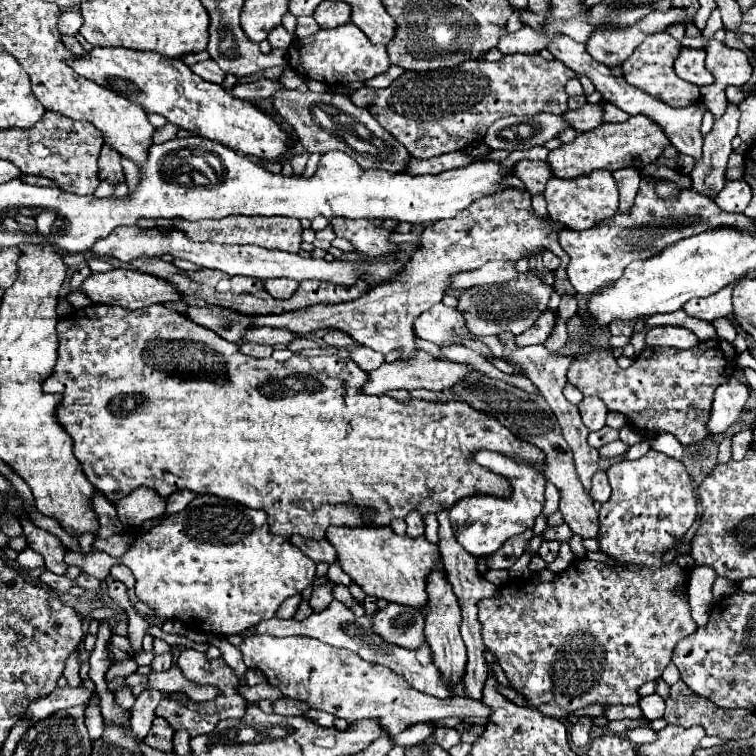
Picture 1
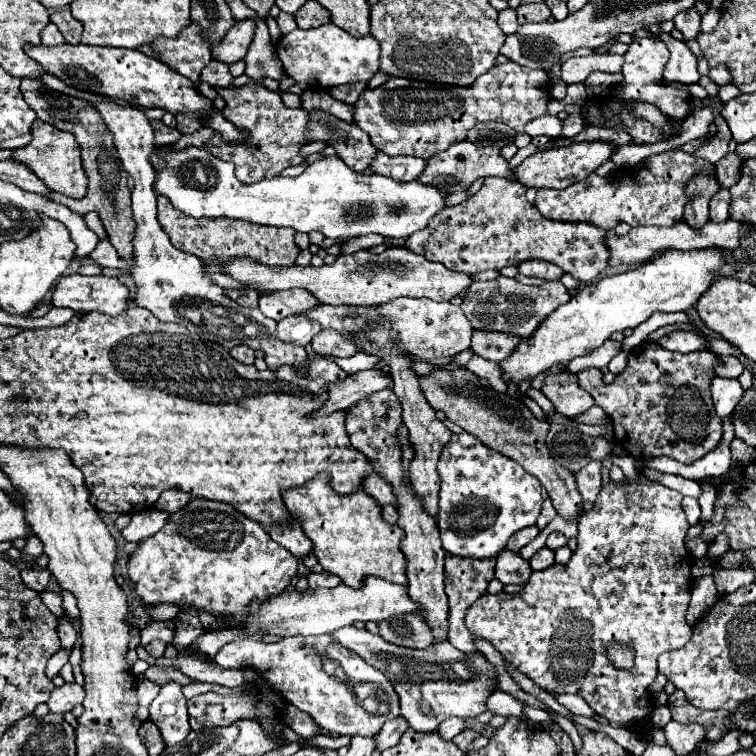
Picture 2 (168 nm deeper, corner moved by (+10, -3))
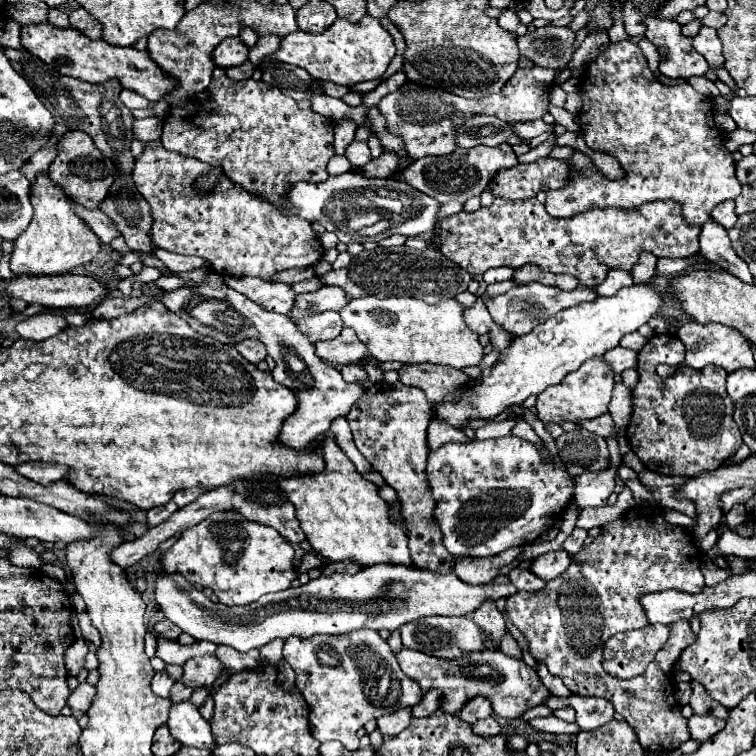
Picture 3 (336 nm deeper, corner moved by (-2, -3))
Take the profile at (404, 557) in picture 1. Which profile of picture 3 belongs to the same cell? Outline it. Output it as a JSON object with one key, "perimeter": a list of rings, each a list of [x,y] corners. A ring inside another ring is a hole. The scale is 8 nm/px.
{"perimeter":[[[326,436],[320,444],[320,452],[326,460],[324,472],[278,482],[280,490],[296,506],[300,528],[312,548],[328,562],[352,560],[362,568],[380,562],[412,566],[410,550],[406,546],[408,536],[404,534],[400,522],[392,518],[392,508],[380,498],[380,488],[356,472],[354,464],[340,450],[334,438]]]}

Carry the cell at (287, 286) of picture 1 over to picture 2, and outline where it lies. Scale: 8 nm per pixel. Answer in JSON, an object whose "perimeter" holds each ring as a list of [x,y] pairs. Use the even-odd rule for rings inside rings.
{"perimeter":[[[278,290],[266,296],[260,296],[260,310],[272,320],[282,320],[290,314],[304,314],[320,302],[308,290]]]}

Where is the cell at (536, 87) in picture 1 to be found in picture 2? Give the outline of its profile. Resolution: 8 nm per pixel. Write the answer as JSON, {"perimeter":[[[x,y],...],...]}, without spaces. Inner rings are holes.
{"perimeter":[[[506,62],[482,74],[470,88],[390,78],[386,84],[360,94],[354,104],[354,120],[370,136],[376,150],[388,156],[406,154],[428,160],[436,152],[448,150],[450,144],[462,142],[466,130],[474,128],[476,122],[496,120],[522,132],[526,122],[546,114],[548,102],[548,80],[542,76],[542,70]]]}

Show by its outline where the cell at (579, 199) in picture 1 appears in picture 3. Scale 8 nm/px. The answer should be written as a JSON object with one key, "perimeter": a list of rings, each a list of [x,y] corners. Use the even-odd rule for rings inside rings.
{"perimeter":[[[624,40],[610,44],[584,72],[580,94],[584,98],[584,106],[580,112],[580,128],[586,144],[592,150],[604,150],[606,154],[612,154],[618,158],[622,168],[626,170],[626,176],[622,180],[611,181],[591,179],[592,174],[598,178],[604,178],[596,166],[584,164],[584,160],[578,160],[578,154],[574,154],[570,160],[580,168],[576,172],[576,180],[568,184],[568,188],[552,190],[546,198],[546,210],[554,218],[570,218],[576,214],[582,214],[592,208],[620,208],[620,210],[634,210],[640,208],[646,202],[656,200],[674,200],[682,206],[682,218],[686,224],[702,226],[716,204],[736,198],[742,190],[740,182],[734,176],[734,160],[732,154],[722,146],[722,132],[712,122],[712,102],[708,96],[696,92],[688,82],[678,86],[664,86],[658,80],[654,80],[654,74],[650,72],[644,54],[640,52],[638,44]]]}

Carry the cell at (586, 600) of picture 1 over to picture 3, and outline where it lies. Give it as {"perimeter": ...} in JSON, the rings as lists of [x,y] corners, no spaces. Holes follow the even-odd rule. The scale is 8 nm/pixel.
{"perimeter":[[[632,508],[630,512],[622,514],[620,518],[604,524],[600,528],[600,536],[592,540],[586,548],[582,548],[576,556],[572,556],[572,564],[568,570],[550,580],[546,588],[540,592],[516,592],[506,600],[506,614],[510,622],[522,632],[522,636],[528,640],[530,654],[542,662],[554,676],[562,678],[562,682],[570,688],[572,694],[578,696],[600,696],[614,704],[614,710],[634,728],[640,746],[648,752],[670,752],[676,750],[682,742],[690,738],[690,732],[686,728],[686,718],[680,714],[680,704],[674,698],[674,688],[670,686],[670,674],[674,670],[674,664],[684,648],[688,648],[696,634],[690,628],[688,620],[678,620],[670,624],[670,636],[668,642],[660,648],[654,662],[646,668],[644,674],[622,680],[612,674],[608,674],[602,668],[602,648],[608,638],[622,630],[634,630],[644,628],[648,624],[646,612],[640,604],[640,598],[648,592],[660,592],[660,590],[682,590],[688,594],[698,594],[704,588],[704,576],[700,572],[700,564],[704,558],[704,552],[694,542],[692,534],[678,524],[666,522],[664,514],[660,510],[640,510]]]}

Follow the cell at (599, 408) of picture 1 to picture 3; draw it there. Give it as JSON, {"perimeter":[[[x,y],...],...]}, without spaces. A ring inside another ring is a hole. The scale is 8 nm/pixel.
{"perimeter":[[[588,360],[576,372],[570,372],[560,384],[546,388],[536,400],[536,414],[542,422],[560,422],[560,420],[584,420],[596,418],[608,412],[608,402],[612,396],[614,386],[614,372],[604,364],[604,360]]]}

